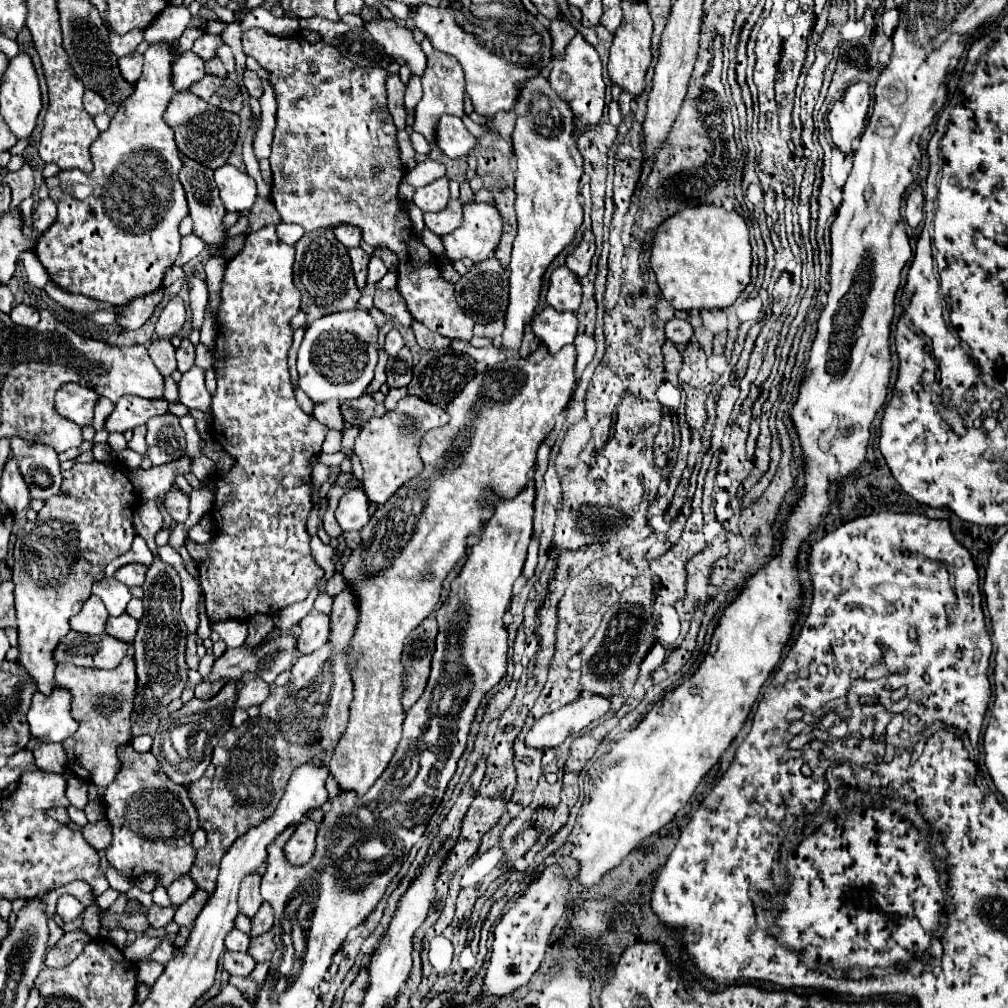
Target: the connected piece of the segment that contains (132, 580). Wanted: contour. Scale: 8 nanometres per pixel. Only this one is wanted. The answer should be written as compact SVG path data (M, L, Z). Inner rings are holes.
M127 564L127 566L121 566L117 572L115 572L115 578L127 586L143 586L145 582L145 572L147 572L147 566L141 566L141 564Z

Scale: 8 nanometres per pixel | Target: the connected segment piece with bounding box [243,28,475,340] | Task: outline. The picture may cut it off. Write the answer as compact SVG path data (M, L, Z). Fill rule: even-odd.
M261 28L243 32L243 52L255 58L267 72L271 72L269 84L275 90L277 98L277 126L275 138L271 146L271 172L273 172L273 192L271 200L275 202L277 212L283 222L293 222L305 228L305 232L317 228L333 228L339 224L351 224L361 228L363 240L373 248L389 248L399 258L399 280L397 290L407 302L407 310L413 320L421 322L429 330L459 340L471 340L475 322L461 312L455 302L453 284L445 282L439 274L439 268L433 266L433 254L423 246L419 238L411 234L409 214L403 212L397 188L403 178L403 164L399 160L397 146L397 128L389 118L385 108L387 92L385 92L385 76L389 72L399 72L399 64L391 62L387 68L379 66L357 66L343 58L337 48L327 42L309 44L301 34L279 38L263 32ZM381 166L381 174L373 174L371 168Z

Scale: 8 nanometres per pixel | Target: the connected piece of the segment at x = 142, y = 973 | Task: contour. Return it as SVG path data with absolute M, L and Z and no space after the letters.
M143 962L137 966L139 982L145 982L145 984L153 984L153 980L157 980L157 976L161 976L161 972L163 972L163 964L159 964L159 962Z

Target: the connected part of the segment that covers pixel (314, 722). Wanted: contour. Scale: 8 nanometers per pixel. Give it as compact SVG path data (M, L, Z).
M323 646L323 648L319 648L319 650L315 650L311 654L303 654L301 658L297 658L297 662L293 664L293 670L291 670L291 680L285 686L281 686L281 688L279 686L271 686L271 692L269 692L267 700L259 704L259 716L257 718L245 720L239 728L233 728L231 732L225 732L225 736L221 736L221 740L213 748L213 760L211 760L209 768L205 770L205 776L201 776L197 782L193 782L189 786L189 796L191 796L191 800L193 800L193 804L195 804L197 812L199 812L199 824L207 832L207 844L205 844L205 848L197 850L197 858L195 858L195 864L193 864L191 872L189 872L189 876L193 878L193 882L197 884L197 888L209 892L209 896L215 890L215 880L217 880L217 874L219 874L219 862L221 862L221 858L225 856L225 852L231 848L231 844L239 836L243 836L249 828L259 826L265 818L269 818L275 812L275 808L277 808L277 804L279 804L279 800L281 800L281 796L285 792L285 786L289 782L291 772L295 768L299 768L301 764L307 764L307 762L315 760L315 758L317 758L317 764L321 764L321 766L327 766L329 764L329 758L333 754L333 744L337 742L337 736L341 734L341 724L345 724L345 712L349 712L349 700L353 698L353 682L349 680L349 668L347 668L347 660L345 660L347 654L349 654L349 648L347 648L347 652L329 652L329 646Z

